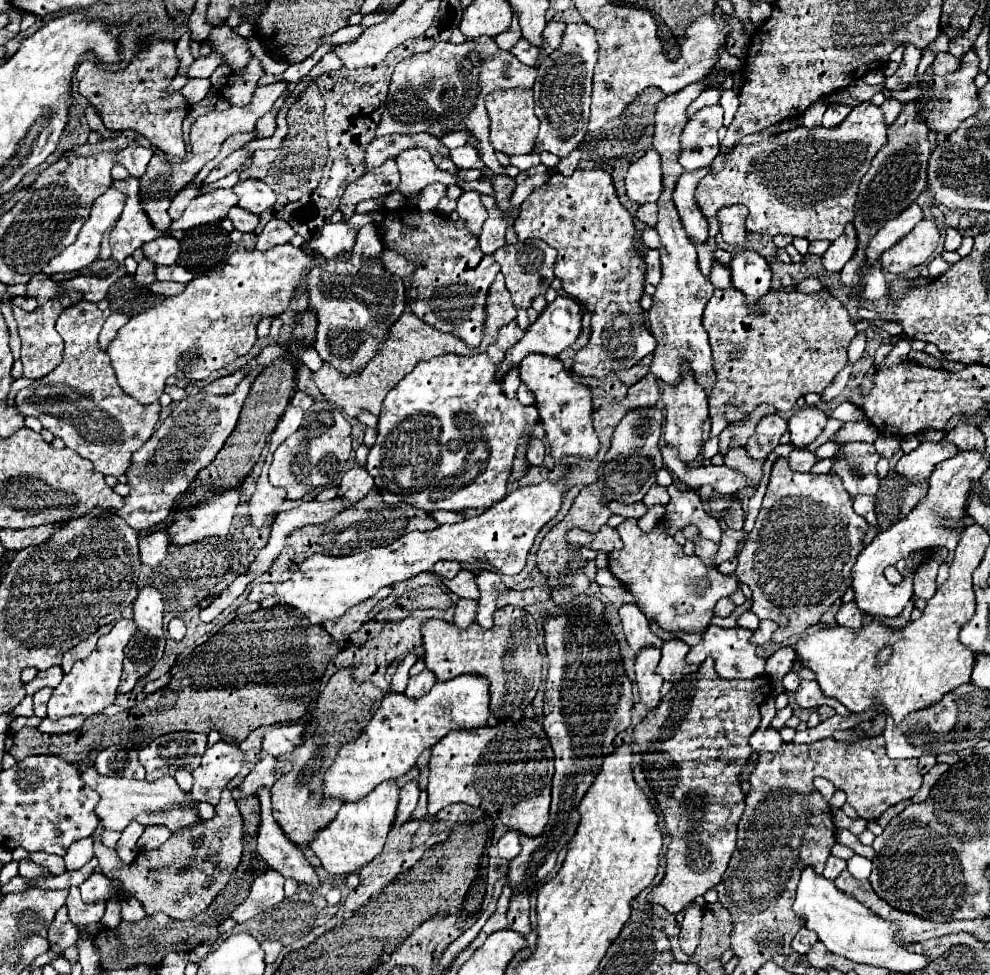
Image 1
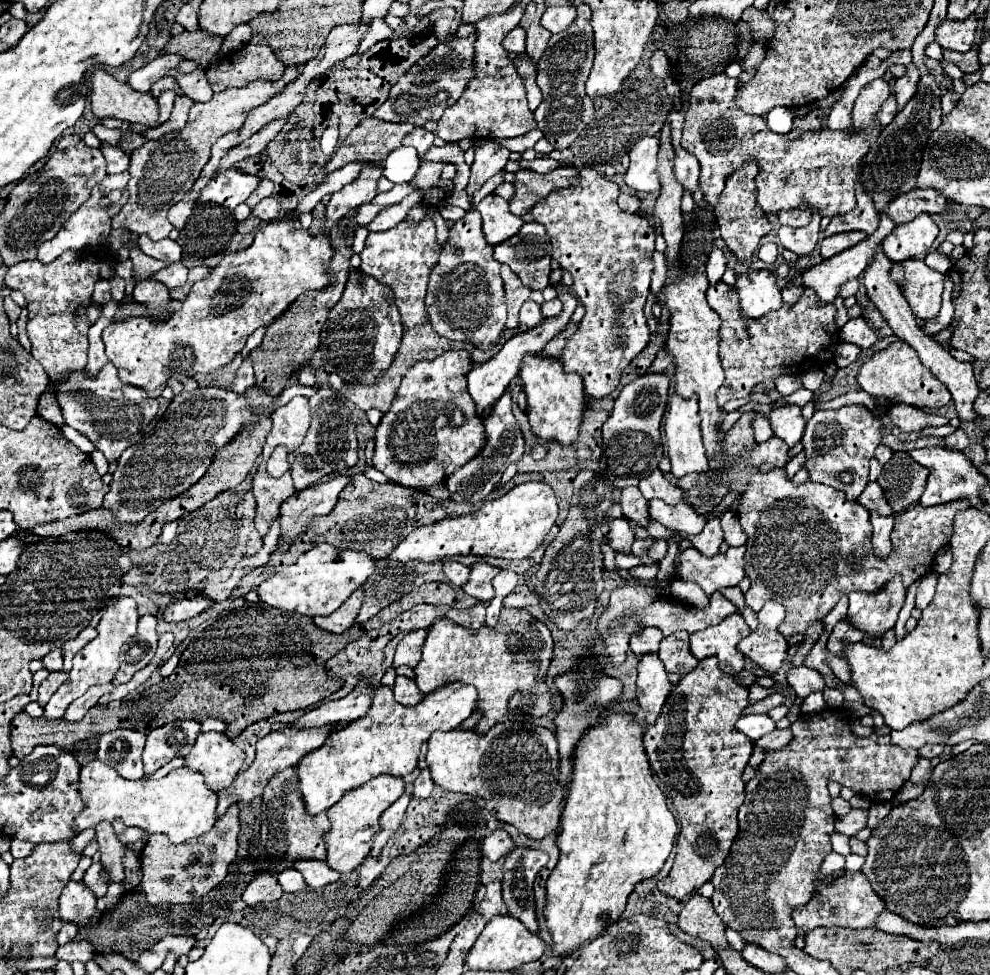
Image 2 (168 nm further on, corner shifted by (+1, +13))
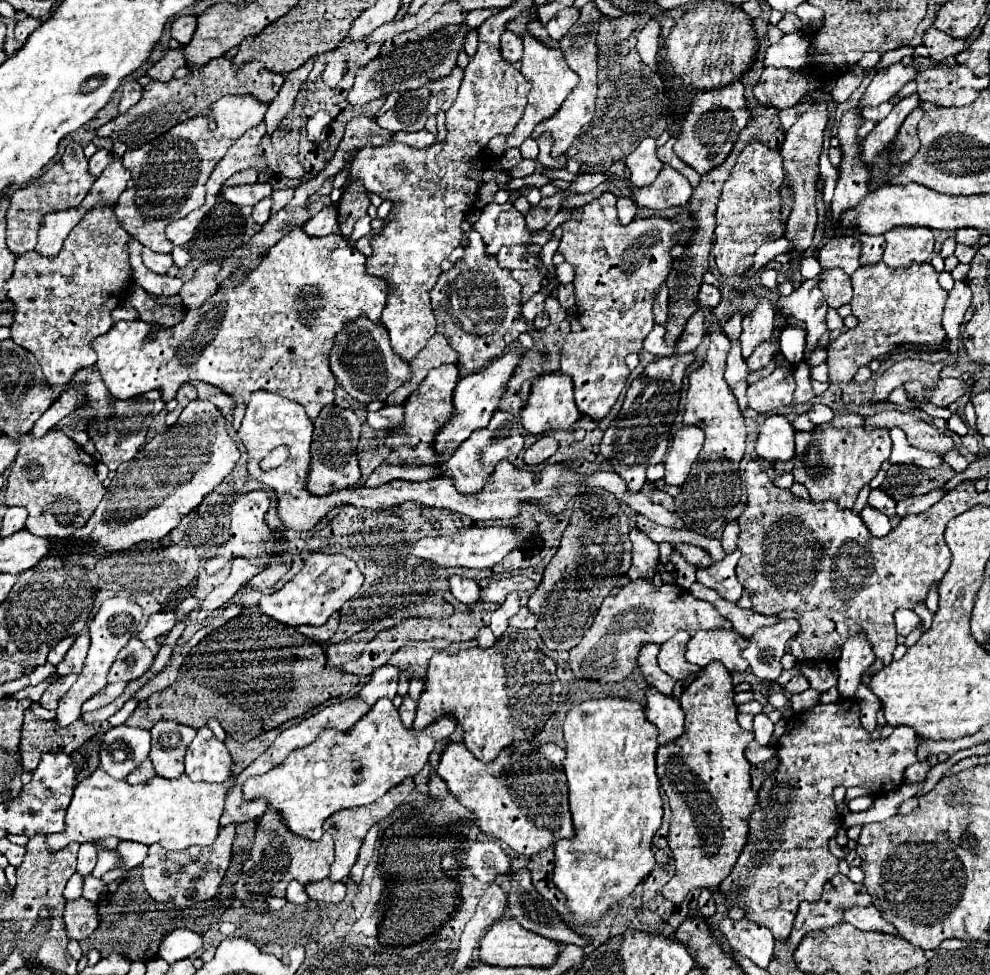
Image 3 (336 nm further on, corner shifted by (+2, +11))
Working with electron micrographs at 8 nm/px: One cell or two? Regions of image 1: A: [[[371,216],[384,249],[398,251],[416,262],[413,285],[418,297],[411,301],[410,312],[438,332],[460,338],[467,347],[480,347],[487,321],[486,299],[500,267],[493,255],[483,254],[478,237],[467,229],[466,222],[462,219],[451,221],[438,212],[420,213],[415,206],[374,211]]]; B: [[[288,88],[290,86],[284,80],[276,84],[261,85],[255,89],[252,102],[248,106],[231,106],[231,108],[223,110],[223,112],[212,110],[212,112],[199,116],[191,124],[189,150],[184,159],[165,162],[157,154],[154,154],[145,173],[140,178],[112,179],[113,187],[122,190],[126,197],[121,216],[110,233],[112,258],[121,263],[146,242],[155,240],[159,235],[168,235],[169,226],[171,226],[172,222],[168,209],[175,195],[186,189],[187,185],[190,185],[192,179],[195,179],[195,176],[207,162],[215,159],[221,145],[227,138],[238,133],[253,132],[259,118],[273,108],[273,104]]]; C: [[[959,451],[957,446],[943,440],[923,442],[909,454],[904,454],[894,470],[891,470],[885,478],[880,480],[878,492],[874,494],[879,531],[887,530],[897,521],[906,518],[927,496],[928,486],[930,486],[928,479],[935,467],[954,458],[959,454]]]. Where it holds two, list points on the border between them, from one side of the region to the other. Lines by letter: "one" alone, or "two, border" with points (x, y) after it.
A: one
B: two, border (138, 179), (139, 200), (142, 204), (143, 212), (148, 221), (160, 234)
C: two, border (894, 470), (911, 480), (927, 479)

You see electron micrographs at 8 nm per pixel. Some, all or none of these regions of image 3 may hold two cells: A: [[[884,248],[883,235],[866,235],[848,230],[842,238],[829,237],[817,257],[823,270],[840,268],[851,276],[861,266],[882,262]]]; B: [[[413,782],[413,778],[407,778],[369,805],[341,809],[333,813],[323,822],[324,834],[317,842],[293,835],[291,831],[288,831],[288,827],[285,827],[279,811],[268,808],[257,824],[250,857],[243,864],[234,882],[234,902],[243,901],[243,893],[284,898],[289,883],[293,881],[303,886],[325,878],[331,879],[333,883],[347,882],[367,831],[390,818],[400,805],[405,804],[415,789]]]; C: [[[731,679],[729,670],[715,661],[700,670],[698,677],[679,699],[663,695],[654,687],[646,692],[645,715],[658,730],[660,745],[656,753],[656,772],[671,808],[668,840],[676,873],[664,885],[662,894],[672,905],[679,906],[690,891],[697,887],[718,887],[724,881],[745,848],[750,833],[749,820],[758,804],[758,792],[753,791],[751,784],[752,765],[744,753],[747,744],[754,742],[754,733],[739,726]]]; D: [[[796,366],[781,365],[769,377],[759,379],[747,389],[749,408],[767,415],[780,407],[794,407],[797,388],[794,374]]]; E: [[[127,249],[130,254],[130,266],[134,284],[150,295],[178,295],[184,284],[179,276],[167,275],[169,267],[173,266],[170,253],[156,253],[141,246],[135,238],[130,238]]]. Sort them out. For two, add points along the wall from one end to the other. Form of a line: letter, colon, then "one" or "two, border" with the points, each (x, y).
A: two, border (846, 234), (854, 235), (861, 243), (859, 253), (859, 263), (861, 265)
B: two, border (324, 832), (326, 831), (333, 840), (333, 859), (330, 864), (328, 877)
C: two, border (678, 699), (677, 701), (683, 712), (683, 733), (672, 742), (660, 746)
D: one
E: two, border (142, 246), (140, 251), (142, 262), (152, 272), (166, 274)

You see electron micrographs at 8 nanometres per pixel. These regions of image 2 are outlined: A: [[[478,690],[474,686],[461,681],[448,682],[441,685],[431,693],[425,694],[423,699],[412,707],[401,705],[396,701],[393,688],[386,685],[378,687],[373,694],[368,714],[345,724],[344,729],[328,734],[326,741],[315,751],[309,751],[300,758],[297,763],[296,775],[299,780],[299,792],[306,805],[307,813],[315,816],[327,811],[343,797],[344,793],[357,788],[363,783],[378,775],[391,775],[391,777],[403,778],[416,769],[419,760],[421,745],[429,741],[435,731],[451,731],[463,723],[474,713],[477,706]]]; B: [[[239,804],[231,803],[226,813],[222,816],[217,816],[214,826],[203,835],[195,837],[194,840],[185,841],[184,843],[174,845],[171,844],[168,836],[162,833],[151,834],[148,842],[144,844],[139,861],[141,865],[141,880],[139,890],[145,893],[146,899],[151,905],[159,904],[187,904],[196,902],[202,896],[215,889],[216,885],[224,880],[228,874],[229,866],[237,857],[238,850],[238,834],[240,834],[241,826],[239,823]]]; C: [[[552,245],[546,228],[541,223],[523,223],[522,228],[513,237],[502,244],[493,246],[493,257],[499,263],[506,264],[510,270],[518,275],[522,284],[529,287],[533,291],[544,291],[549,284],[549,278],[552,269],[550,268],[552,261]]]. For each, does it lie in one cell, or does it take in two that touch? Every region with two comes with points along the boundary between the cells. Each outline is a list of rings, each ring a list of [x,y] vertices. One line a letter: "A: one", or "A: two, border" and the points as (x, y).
A: one
B: one
C: one

